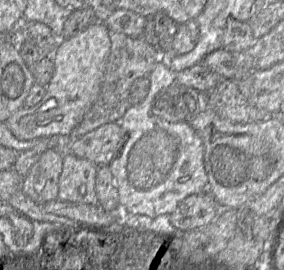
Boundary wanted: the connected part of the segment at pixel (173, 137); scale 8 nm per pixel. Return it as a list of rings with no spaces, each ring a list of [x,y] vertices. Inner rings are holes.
[[[159,59],[158,62],[155,64],[154,69],[148,75],[148,77],[150,81],[150,88],[149,88],[148,94],[146,95],[144,100],[141,101],[139,104],[130,105],[130,107],[127,109],[127,111],[125,112],[125,114],[123,115],[120,121],[121,126],[127,132],[127,140],[124,143],[123,147],[120,149],[120,151],[117,153],[116,157],[109,164],[109,167],[113,174],[115,184],[118,189],[120,207],[124,211],[124,213],[141,214],[141,215],[147,215],[151,218],[156,218],[157,216],[162,214],[171,214],[177,208],[179,203],[183,199],[185,199],[187,196],[206,192],[208,190],[208,176],[206,174],[205,165],[204,165],[203,141],[200,138],[200,136],[197,134],[197,132],[193,129],[193,127],[186,121],[169,122],[159,116],[154,115],[152,112],[153,100],[155,96],[161,90],[168,88],[170,85],[176,82],[176,72],[174,72],[168,66],[167,61]]]

